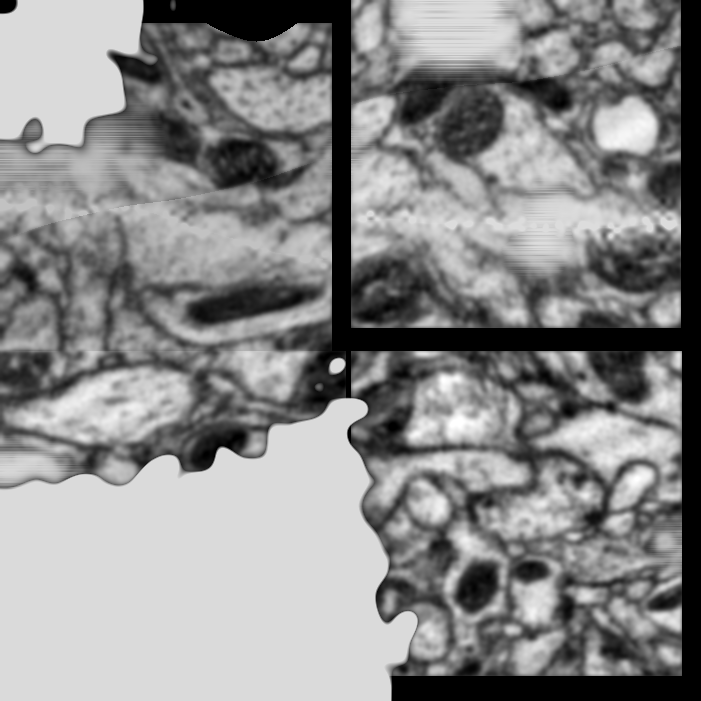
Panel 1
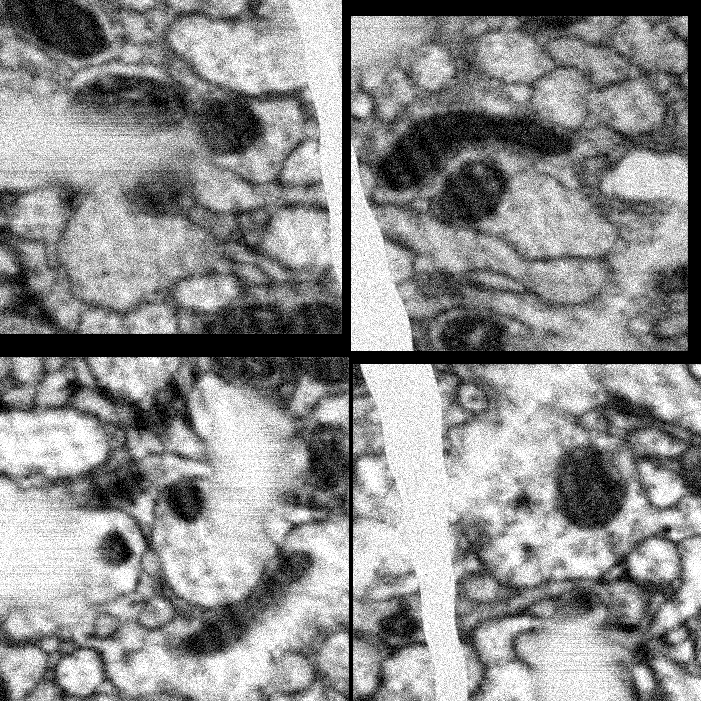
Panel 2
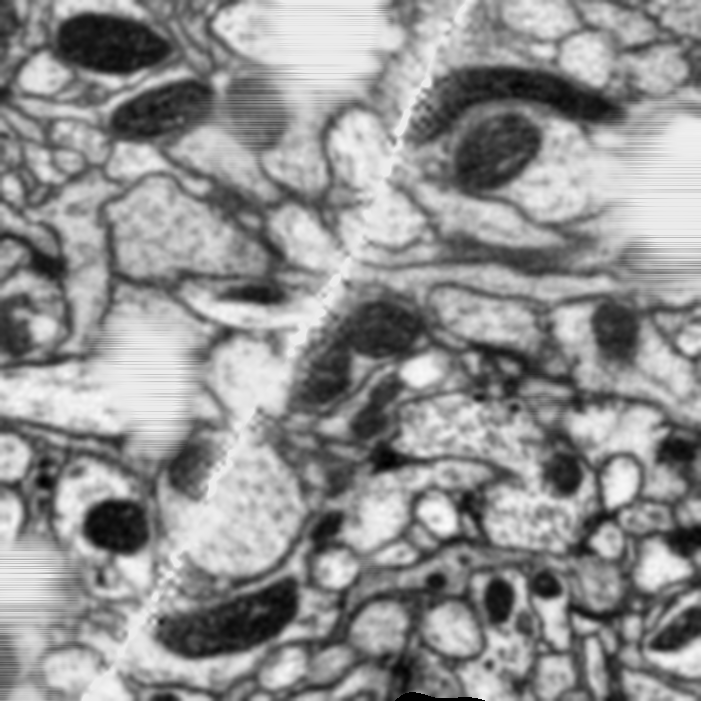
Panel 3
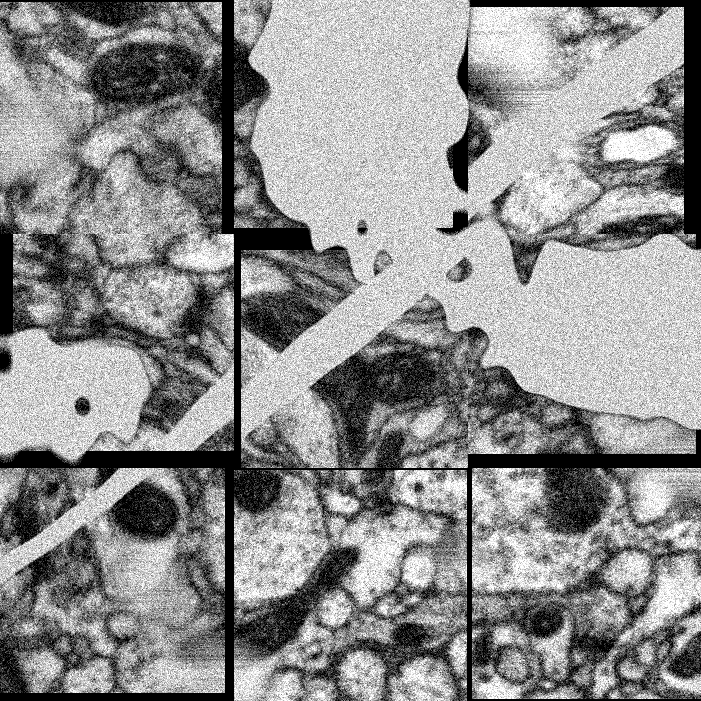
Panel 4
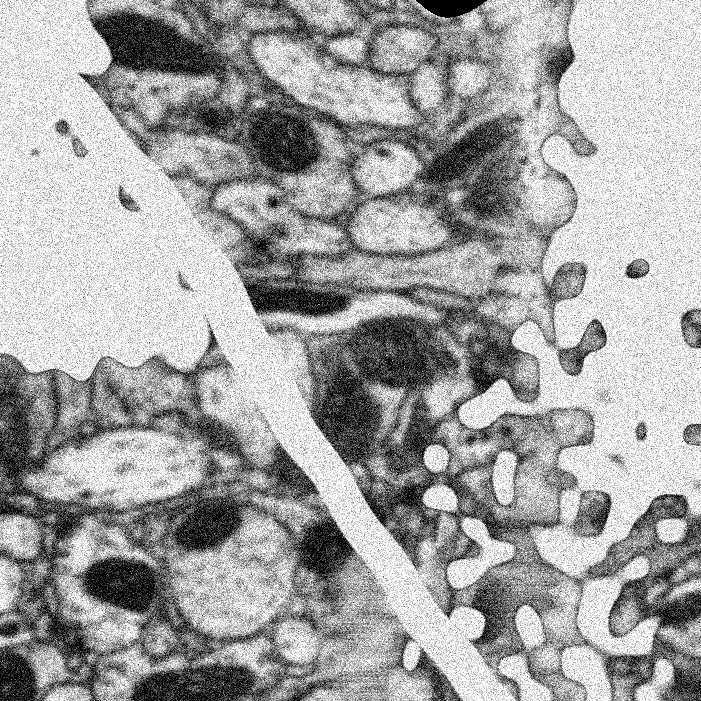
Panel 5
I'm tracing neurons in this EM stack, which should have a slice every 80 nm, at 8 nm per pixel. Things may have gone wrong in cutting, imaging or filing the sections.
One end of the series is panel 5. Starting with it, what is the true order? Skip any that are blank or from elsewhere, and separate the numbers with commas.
5, 1, 3, 4, 2

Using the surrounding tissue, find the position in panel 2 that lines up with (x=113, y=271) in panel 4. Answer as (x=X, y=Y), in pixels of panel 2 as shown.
(x=88, y=297)

